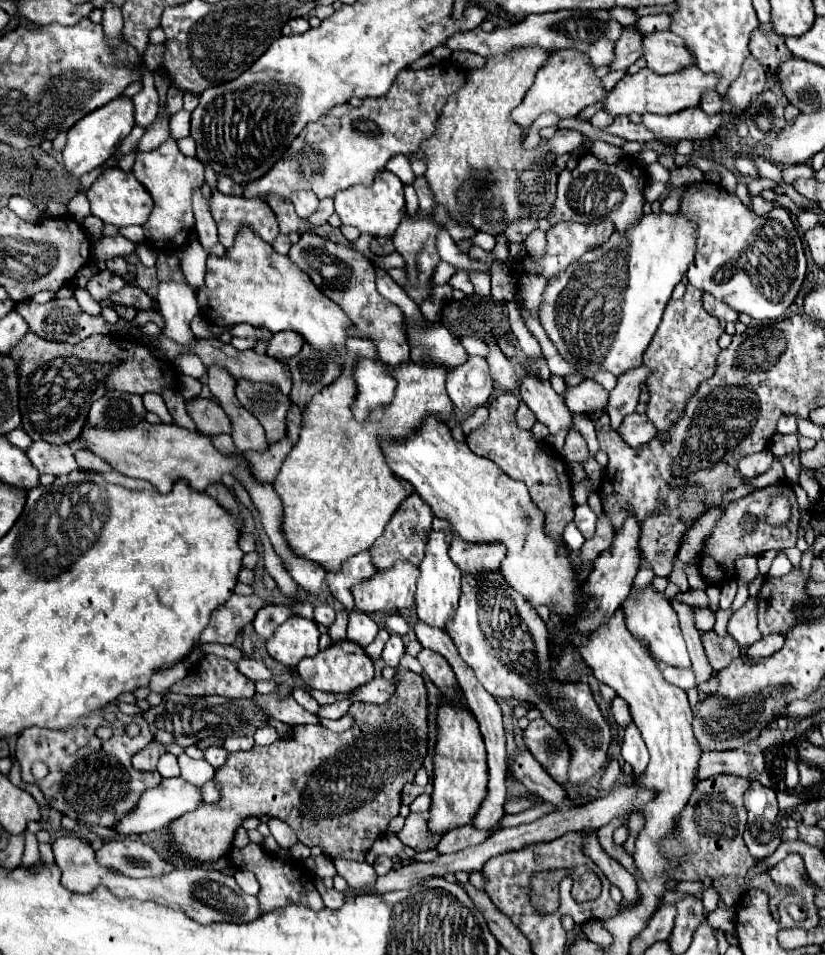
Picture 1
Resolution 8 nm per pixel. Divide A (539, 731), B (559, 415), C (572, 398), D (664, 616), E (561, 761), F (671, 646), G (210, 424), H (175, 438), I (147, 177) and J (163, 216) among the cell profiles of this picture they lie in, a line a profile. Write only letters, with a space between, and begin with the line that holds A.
A E
B
C
D F
G
H
I J

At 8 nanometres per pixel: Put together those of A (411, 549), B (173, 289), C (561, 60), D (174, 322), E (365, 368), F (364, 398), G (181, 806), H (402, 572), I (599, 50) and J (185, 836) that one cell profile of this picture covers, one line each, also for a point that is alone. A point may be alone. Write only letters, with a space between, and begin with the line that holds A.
A
B D
C
E F
G
H
I
J

